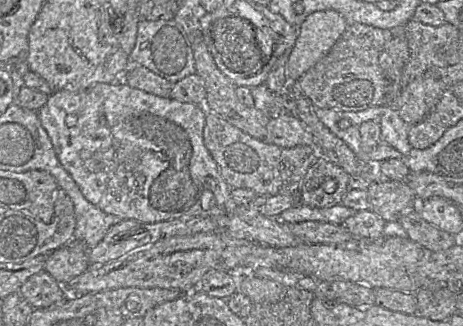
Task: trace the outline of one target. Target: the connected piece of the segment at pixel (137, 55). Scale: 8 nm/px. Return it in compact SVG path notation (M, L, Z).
M175 19L167 21L141 20L138 24L136 44L130 54L131 66L146 67L172 83L195 74L194 51L182 25Z

